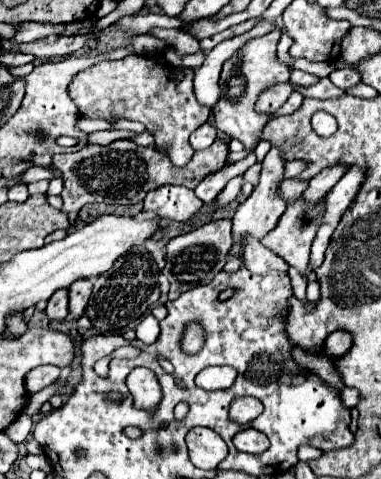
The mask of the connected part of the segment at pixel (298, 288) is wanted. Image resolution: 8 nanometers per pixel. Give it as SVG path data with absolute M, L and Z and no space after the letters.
M289 267L288 274L291 278L291 284L293 289L293 296L296 297L305 307L311 309L311 303L307 303L306 286L308 278L296 272L294 267Z

